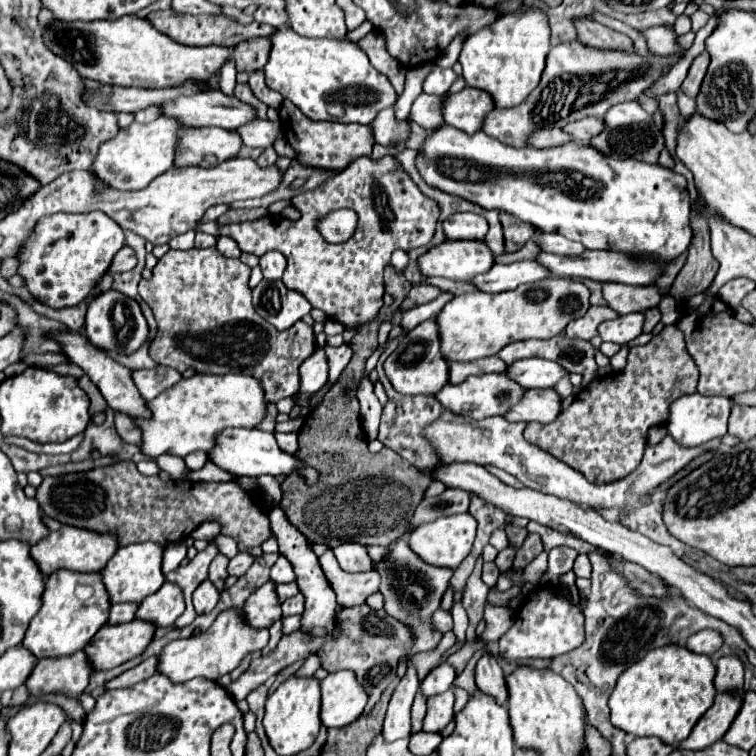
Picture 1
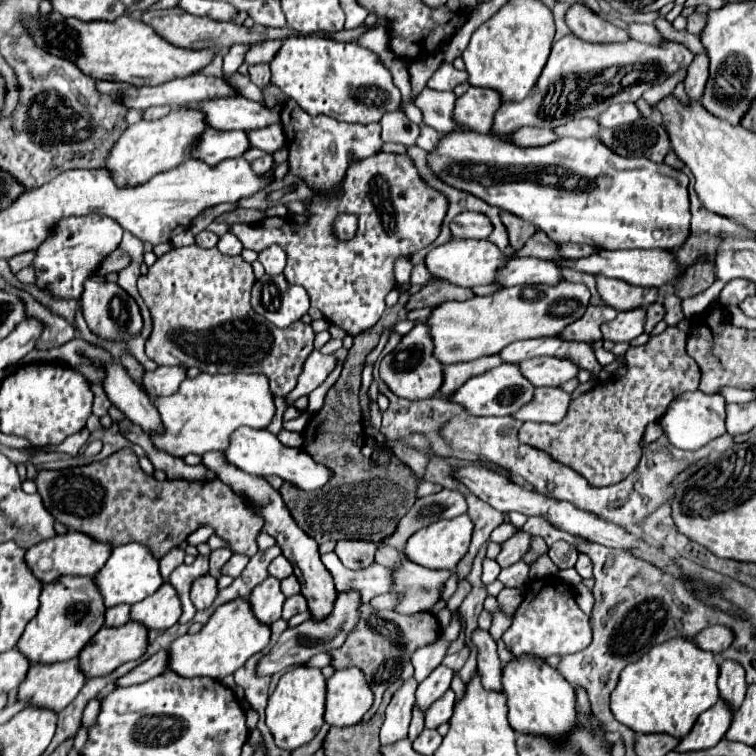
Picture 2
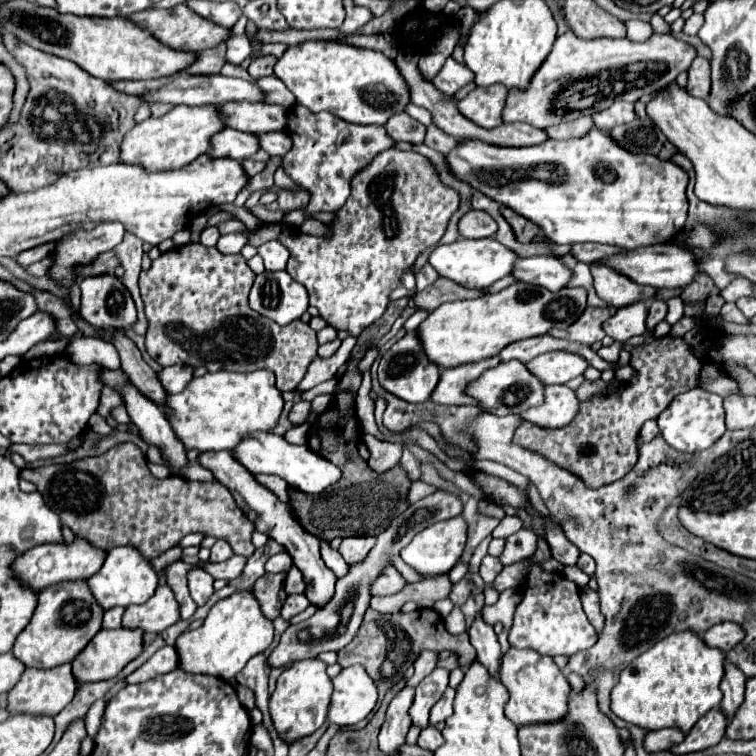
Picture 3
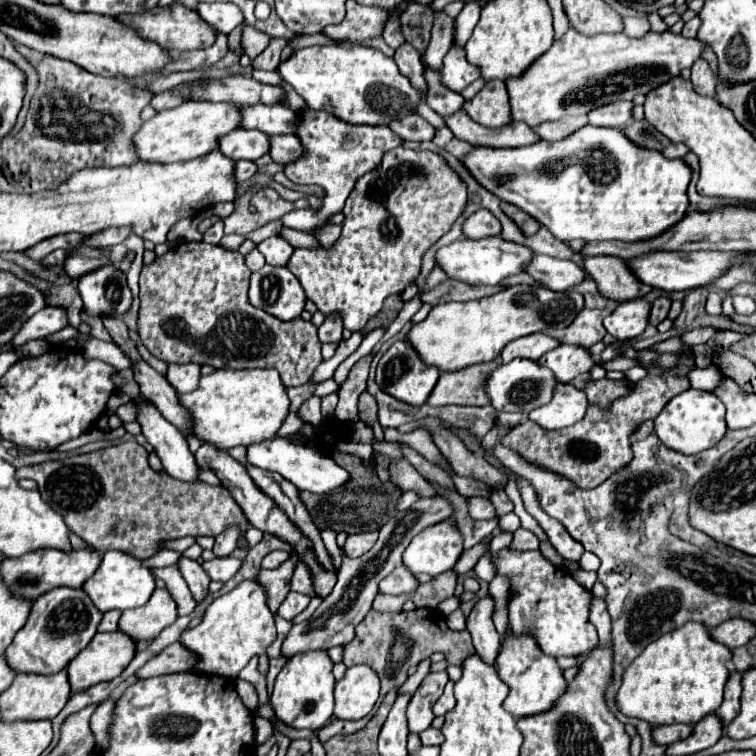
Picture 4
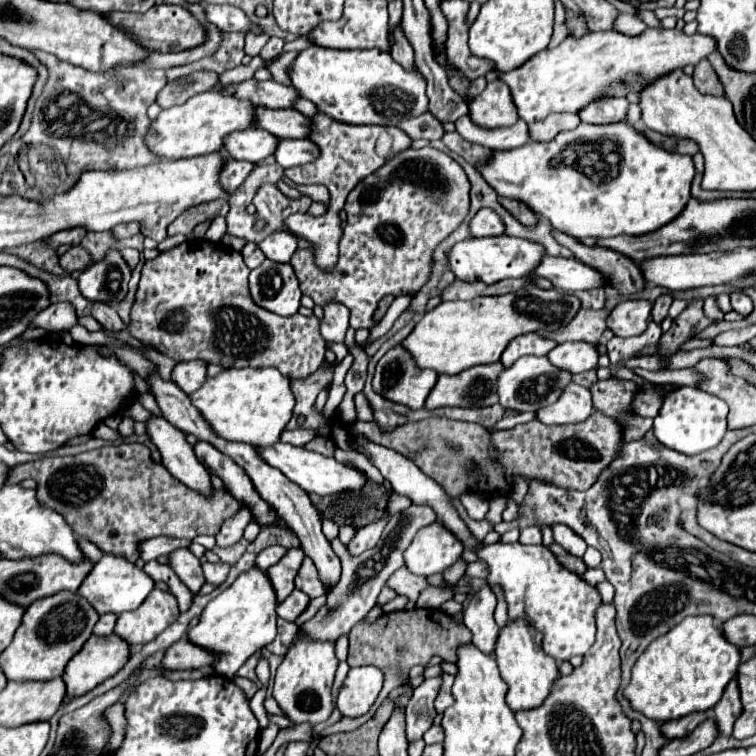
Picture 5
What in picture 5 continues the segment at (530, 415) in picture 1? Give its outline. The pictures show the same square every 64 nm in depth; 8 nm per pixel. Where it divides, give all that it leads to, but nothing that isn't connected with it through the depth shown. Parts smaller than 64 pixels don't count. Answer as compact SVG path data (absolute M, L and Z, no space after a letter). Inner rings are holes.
M568 384L554 404L536 410L536 420L546 422L546 426L564 426L586 420L592 414L590 390L578 384Z

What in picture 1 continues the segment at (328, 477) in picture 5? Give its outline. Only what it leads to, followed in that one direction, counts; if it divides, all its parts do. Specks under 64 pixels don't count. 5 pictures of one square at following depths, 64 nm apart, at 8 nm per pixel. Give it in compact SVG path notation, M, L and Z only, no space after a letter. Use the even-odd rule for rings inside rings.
M230 428L230 430L222 430L216 434L216 442L214 448L208 452L208 460L210 462L218 462L216 466L232 472L232 474L246 474L256 478L264 474L272 474L272 476L280 476L280 474L292 474L294 470L308 482L314 484L318 480L318 470L306 466L302 460L298 460L294 454L286 454L278 448L274 434L270 432L262 432L258 428Z

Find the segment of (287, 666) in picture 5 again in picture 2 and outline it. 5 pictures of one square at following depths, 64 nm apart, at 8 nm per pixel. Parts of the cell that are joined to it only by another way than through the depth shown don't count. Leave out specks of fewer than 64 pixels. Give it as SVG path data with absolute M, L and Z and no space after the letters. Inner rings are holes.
M298 666L288 670L276 690L270 694L268 698L268 706L266 706L266 726L270 728L274 742L278 748L282 750L296 750L304 744L308 744L320 730L320 726L324 724L322 718L322 710L324 710L324 698L326 694L326 678L322 676L322 672L318 668L306 668L306 666Z

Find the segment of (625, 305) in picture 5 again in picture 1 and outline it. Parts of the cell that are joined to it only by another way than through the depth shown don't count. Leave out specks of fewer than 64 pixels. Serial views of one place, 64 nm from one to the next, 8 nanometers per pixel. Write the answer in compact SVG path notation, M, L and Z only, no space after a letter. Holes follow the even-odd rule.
M642 312L618 316L618 318L614 318L614 320L602 322L602 324L598 326L598 336L600 336L604 342L628 344L630 340L634 340L636 336L642 334L642 324L644 324L644 314L642 314Z

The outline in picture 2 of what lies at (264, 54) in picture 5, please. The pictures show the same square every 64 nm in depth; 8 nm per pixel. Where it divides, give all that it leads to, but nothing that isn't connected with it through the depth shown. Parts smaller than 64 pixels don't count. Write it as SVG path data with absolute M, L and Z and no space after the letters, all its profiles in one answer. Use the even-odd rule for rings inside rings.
M252 66L250 68L250 80L264 92L264 88L268 86L268 78L270 78L270 66Z

